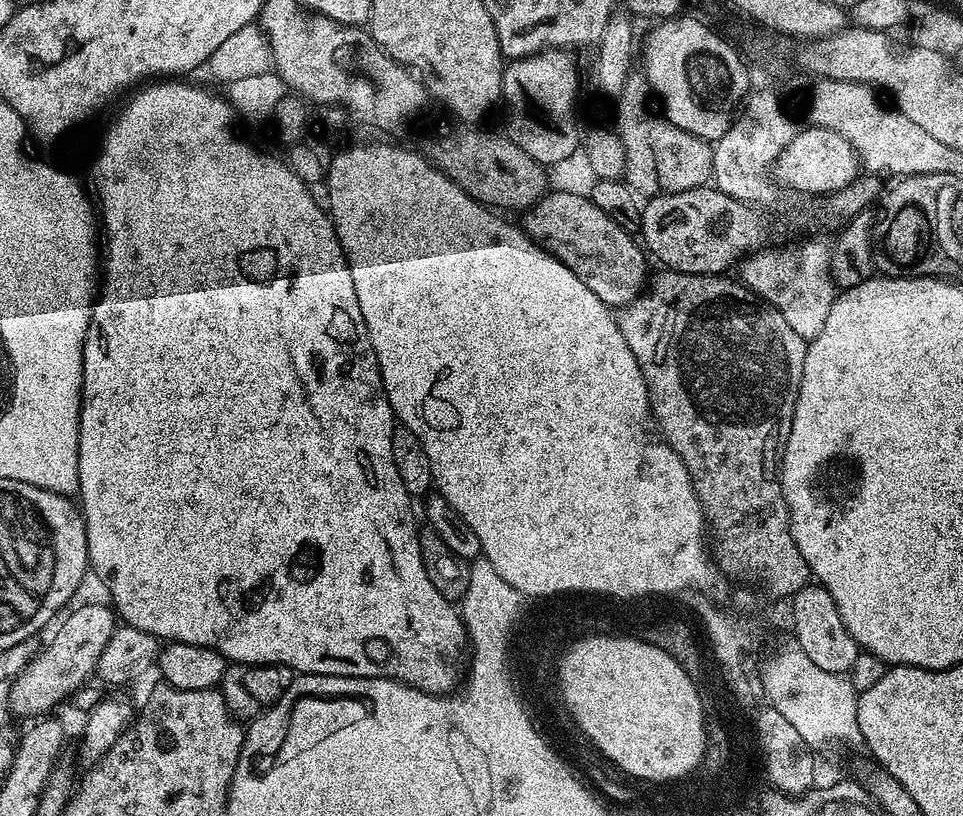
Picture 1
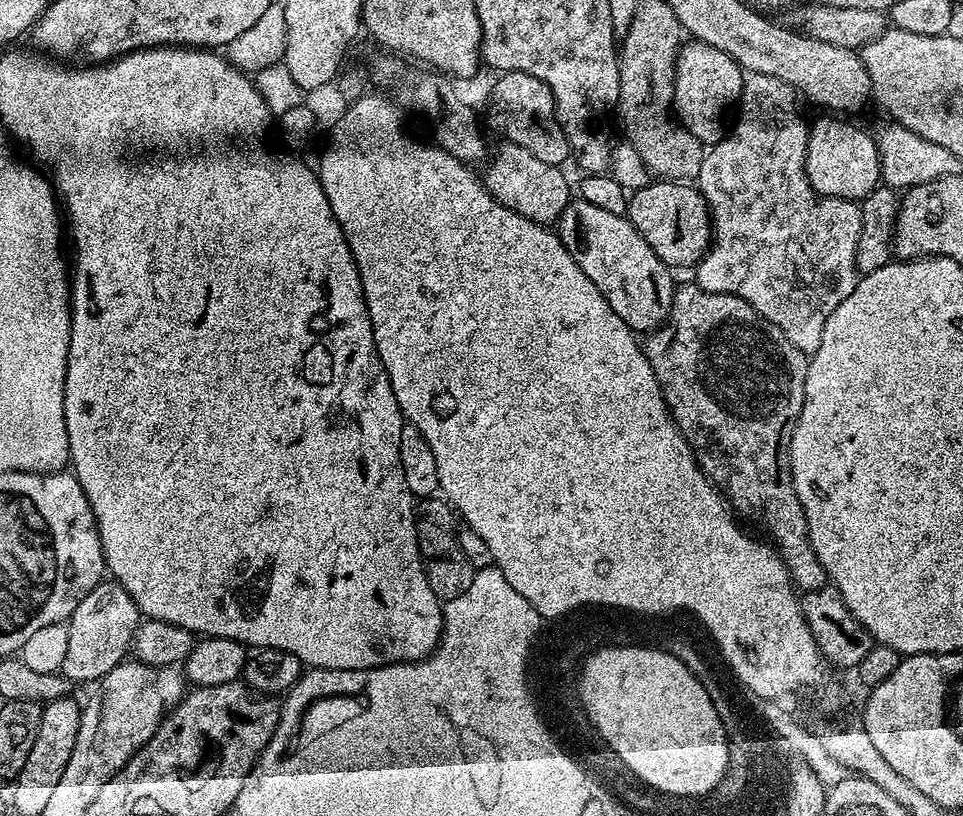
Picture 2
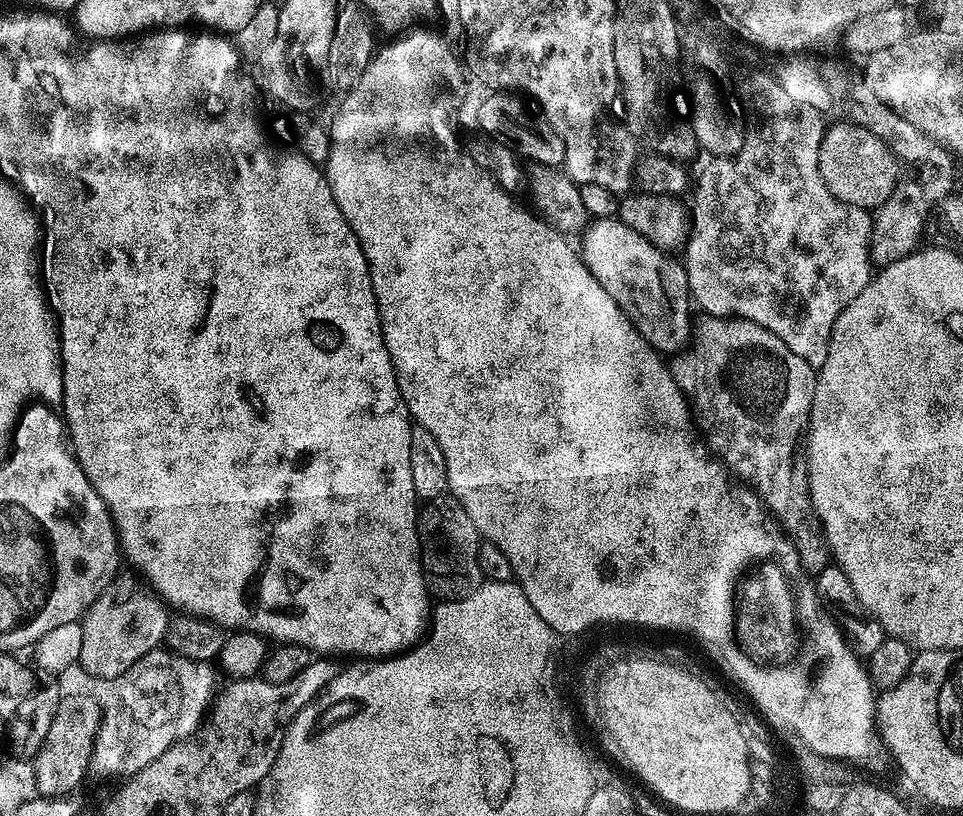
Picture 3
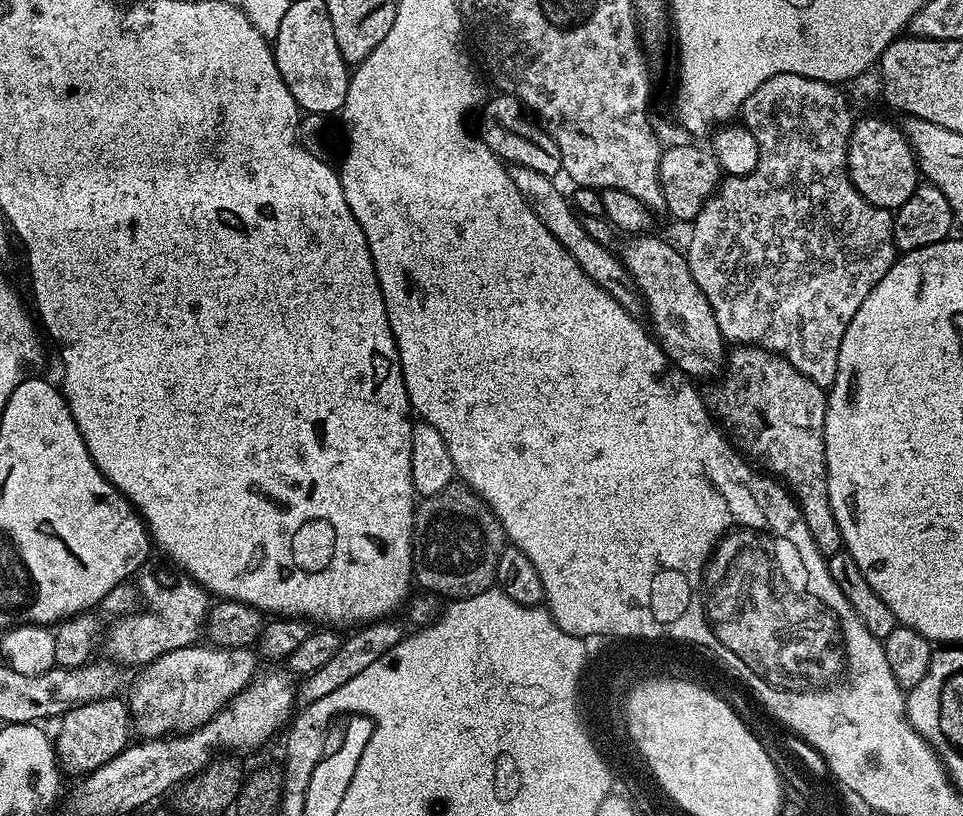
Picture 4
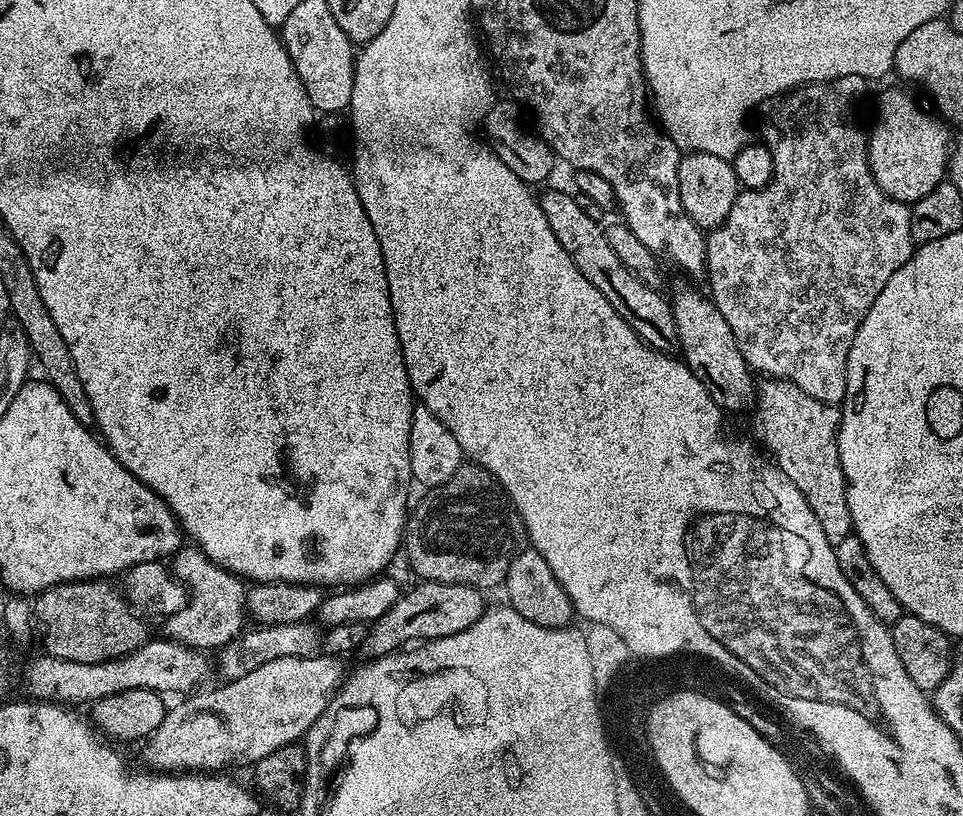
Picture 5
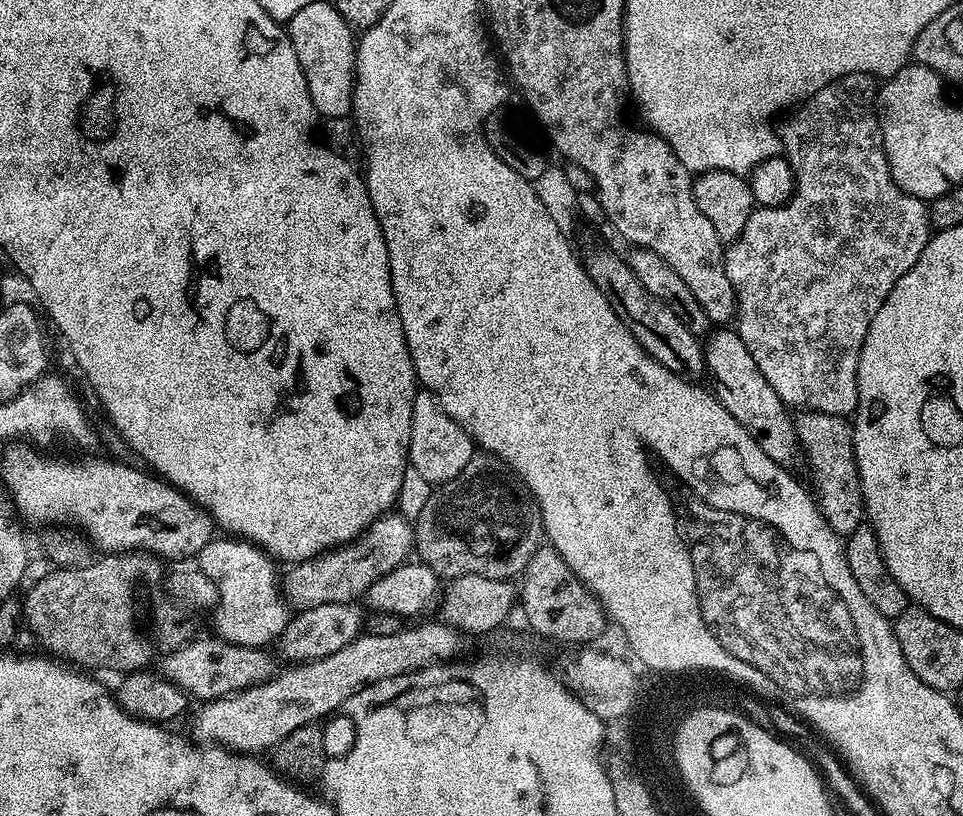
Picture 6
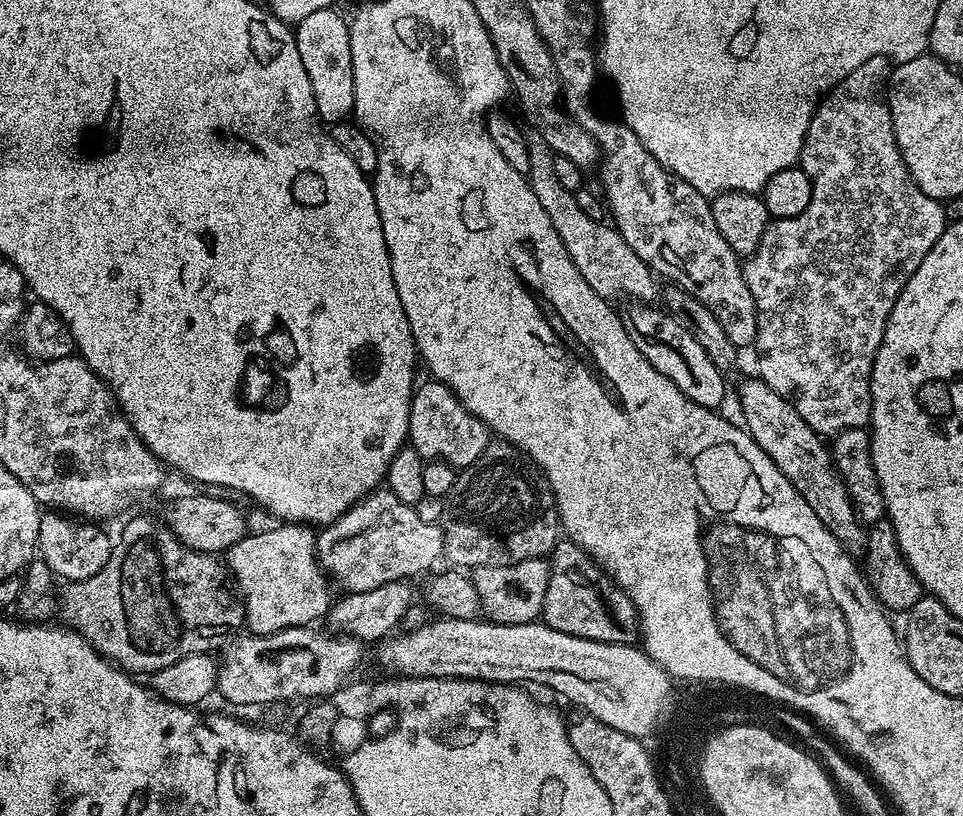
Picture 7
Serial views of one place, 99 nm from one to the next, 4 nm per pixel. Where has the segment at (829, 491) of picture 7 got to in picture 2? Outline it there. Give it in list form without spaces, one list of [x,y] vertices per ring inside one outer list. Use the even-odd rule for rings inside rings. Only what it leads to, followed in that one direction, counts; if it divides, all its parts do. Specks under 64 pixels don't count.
[[[576,198],[565,206],[559,218],[558,235],[570,250],[574,262],[578,262],[582,274],[598,286],[614,314],[629,324],[633,332],[648,334],[667,321],[677,290],[677,285],[672,284],[673,269],[650,250],[646,238],[638,234],[627,216],[609,214]]]

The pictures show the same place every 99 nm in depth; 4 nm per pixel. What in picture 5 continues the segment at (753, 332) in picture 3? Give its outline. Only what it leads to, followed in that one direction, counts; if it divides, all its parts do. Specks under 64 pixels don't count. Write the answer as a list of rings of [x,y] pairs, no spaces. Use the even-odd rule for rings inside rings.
[[[764,378],[755,389],[750,415],[755,443],[771,457],[782,474],[802,490],[802,498],[806,498],[814,518],[818,518],[826,542],[836,545],[842,542],[842,538],[853,535],[850,506],[846,506],[846,484],[836,445],[836,431],[840,428],[839,407],[810,398],[806,390],[798,390],[798,386],[789,380]]]

